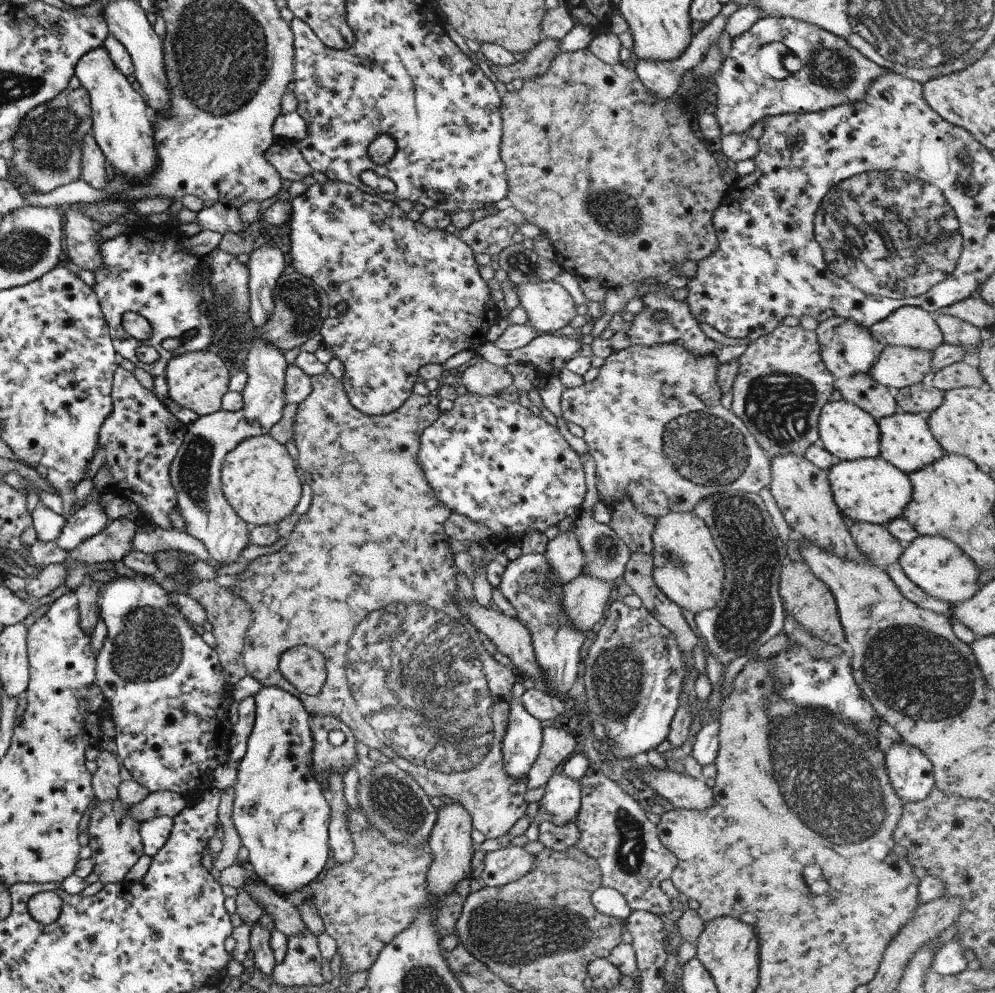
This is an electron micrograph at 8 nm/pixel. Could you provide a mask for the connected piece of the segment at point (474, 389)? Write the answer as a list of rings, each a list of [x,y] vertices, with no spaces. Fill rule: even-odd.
[[[476,362],[459,375],[460,384],[468,393],[478,396],[500,396],[502,390],[513,384],[512,374],[506,367],[496,366],[491,362]]]

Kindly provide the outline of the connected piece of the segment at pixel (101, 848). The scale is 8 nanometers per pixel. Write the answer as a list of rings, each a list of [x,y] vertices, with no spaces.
[[[116,798],[116,800],[98,800],[98,803],[93,803],[92,806],[95,806],[92,809],[89,825],[87,828],[87,833],[89,836],[89,846],[92,850],[91,858],[92,864],[94,864],[94,871],[99,876],[99,880],[102,884],[108,883],[119,883],[124,881],[124,877],[128,872],[130,872],[130,868],[138,862],[138,858],[143,855],[142,848],[142,838],[140,836],[140,820],[136,820],[136,818],[132,818],[130,814],[128,814],[128,808],[130,808],[130,804],[126,804],[124,800],[120,800],[120,798]]]

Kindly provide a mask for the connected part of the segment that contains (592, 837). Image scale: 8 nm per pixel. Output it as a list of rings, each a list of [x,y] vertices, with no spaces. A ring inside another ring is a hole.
[[[590,764],[578,784],[582,790],[576,820],[580,838],[576,840],[574,848],[596,860],[602,871],[602,887],[623,893],[630,911],[646,910],[658,916],[670,916],[672,900],[662,891],[660,884],[671,878],[678,860],[660,842],[657,826],[647,818],[639,802],[620,788],[618,782],[605,776],[597,766]]]

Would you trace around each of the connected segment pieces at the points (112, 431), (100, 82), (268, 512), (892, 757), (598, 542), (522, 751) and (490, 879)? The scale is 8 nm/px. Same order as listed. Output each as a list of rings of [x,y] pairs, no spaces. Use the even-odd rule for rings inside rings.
[[[116,368],[111,390],[112,412],[100,431],[98,444],[104,448],[104,464],[116,479],[114,492],[128,497],[150,525],[172,529],[170,512],[176,509],[176,490],[170,478],[172,461],[186,436],[187,424],[182,423],[153,392],[140,384],[132,371]]]
[[[103,46],[84,54],[74,70],[81,87],[90,96],[93,118],[91,133],[107,162],[116,169],[118,176],[124,176],[124,180],[134,184],[144,182],[158,166],[154,126],[147,102],[134,90],[127,76],[116,68]]]
[[[269,434],[247,438],[227,452],[222,464],[221,487],[230,506],[248,526],[276,525],[294,513],[302,496],[302,482],[294,461],[286,446]]]
[[[896,740],[885,750],[890,784],[903,803],[924,800],[935,786],[933,764],[928,756],[904,740]]]
[[[584,454],[580,457],[582,467],[584,468],[584,480],[586,482],[586,496],[582,506],[583,509],[579,516],[575,519],[574,531],[582,552],[586,556],[586,564],[583,573],[588,576],[596,576],[601,580],[608,582],[616,582],[620,576],[624,574],[628,559],[632,554],[628,545],[610,528],[610,525],[599,523],[594,519],[591,512],[594,512],[595,505],[599,502],[598,491],[596,488],[596,462],[591,454]]]
[[[520,696],[509,708],[508,728],[502,741],[504,770],[514,780],[525,779],[540,752],[543,741],[541,721],[522,706]]]
[[[516,845],[485,854],[481,877],[486,887],[501,887],[534,870],[536,856]]]

